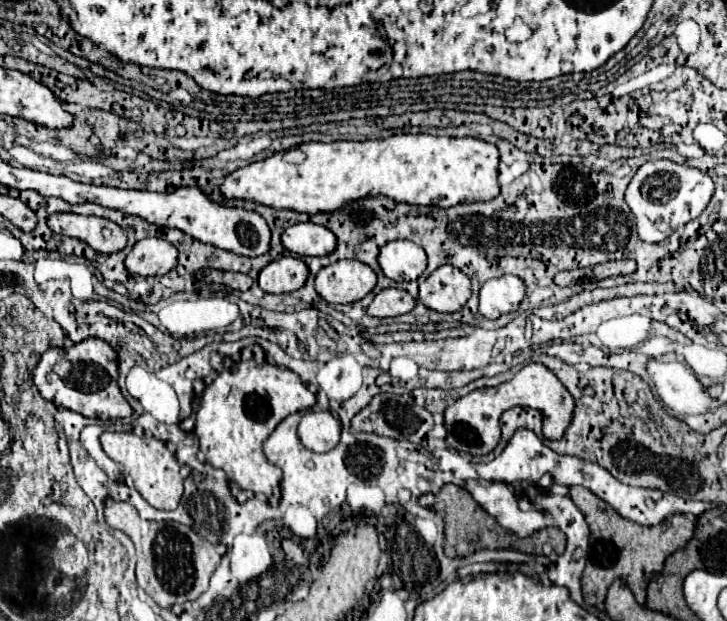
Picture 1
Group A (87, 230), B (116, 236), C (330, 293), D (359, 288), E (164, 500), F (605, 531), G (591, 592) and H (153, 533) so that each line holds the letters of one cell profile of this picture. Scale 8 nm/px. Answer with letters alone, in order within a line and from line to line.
A B
C D
E
F G
H

